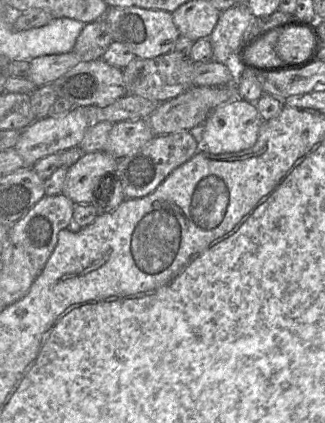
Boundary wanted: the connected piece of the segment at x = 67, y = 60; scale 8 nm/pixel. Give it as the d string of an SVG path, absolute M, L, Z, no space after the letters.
M74 52L64 54L52 54L32 59L28 77L37 87L51 84L57 78L63 76L68 70L81 62Z

